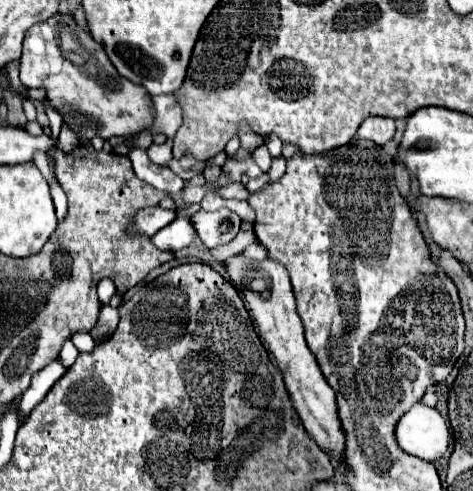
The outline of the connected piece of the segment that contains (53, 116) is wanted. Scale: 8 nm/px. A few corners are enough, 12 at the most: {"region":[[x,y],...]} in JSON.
{"region":[[47,107],[51,137],[57,142],[63,117],[55,109]]}

